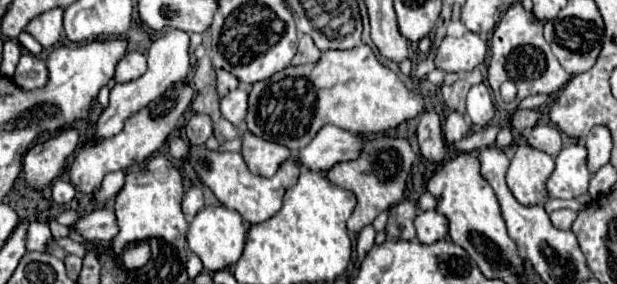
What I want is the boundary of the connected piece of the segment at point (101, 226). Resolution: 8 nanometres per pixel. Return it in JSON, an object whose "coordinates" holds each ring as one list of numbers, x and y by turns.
{"coordinates":[[107,208,93,210,85,216,81,216,75,222,75,232,79,232,87,242,111,242,115,238,115,232,119,232,115,224,115,214]]}

